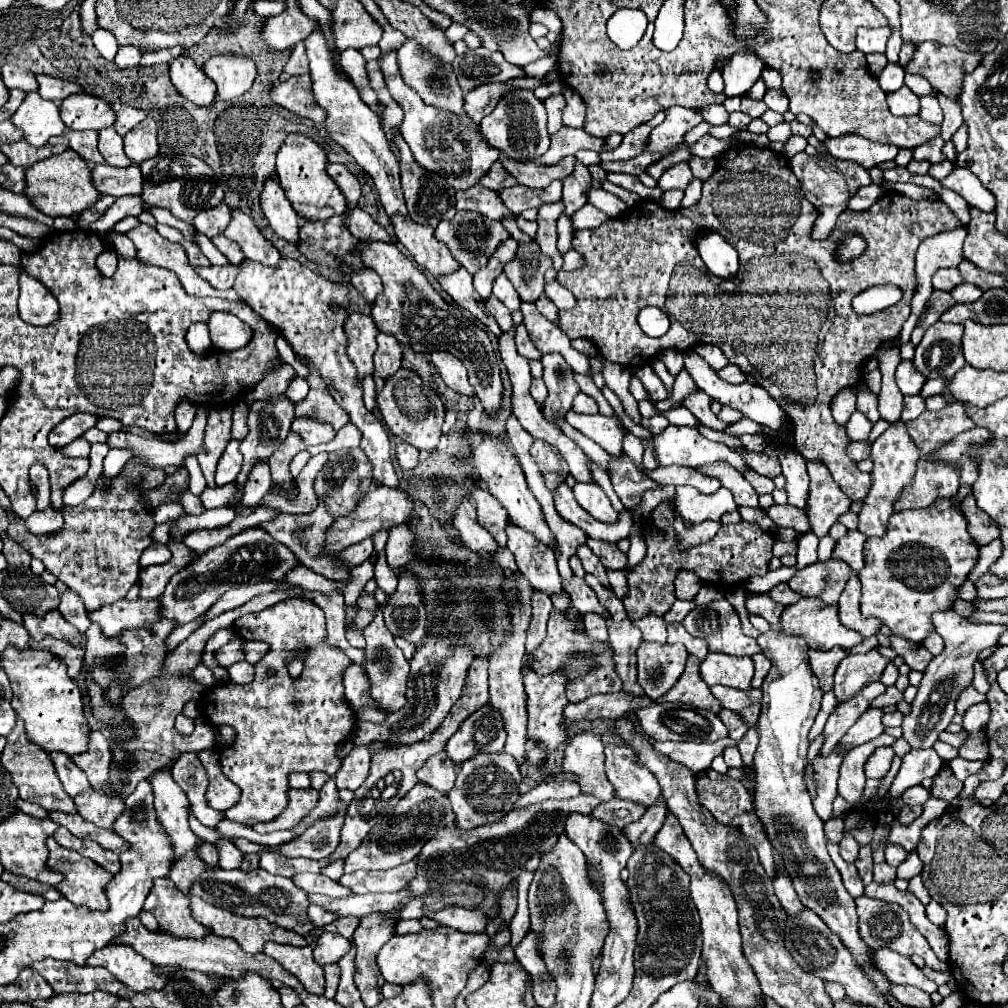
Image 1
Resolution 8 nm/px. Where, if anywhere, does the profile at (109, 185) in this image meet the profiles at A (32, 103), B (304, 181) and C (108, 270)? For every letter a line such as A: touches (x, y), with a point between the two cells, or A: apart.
A: apart
B: apart
C: apart

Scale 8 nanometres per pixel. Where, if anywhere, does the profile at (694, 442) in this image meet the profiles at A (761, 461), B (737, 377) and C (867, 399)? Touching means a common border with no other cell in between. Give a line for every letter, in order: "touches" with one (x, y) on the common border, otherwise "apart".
A: touches (744, 460)
B: apart
C: apart

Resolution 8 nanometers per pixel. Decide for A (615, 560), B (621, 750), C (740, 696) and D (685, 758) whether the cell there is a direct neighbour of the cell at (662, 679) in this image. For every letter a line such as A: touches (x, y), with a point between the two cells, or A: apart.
A: apart
B: apart
C: apart
D: apart

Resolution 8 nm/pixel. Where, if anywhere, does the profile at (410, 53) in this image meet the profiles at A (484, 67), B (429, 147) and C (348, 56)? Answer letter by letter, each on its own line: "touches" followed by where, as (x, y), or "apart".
A: touches (457, 78)
B: touches (418, 94)
C: apart

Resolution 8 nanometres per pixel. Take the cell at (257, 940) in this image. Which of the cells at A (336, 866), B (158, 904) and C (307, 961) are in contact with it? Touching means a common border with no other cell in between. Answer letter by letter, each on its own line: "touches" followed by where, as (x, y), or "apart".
A: apart
B: touches (195, 919)
C: touches (275, 942)

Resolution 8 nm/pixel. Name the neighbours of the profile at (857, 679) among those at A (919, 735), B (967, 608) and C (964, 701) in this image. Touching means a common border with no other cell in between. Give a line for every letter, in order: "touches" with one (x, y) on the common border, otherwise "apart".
A: apart
B: apart
C: apart

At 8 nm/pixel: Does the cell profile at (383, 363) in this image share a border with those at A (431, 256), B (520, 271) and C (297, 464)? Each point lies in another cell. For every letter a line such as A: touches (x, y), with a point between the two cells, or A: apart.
A: apart
B: apart
C: apart

